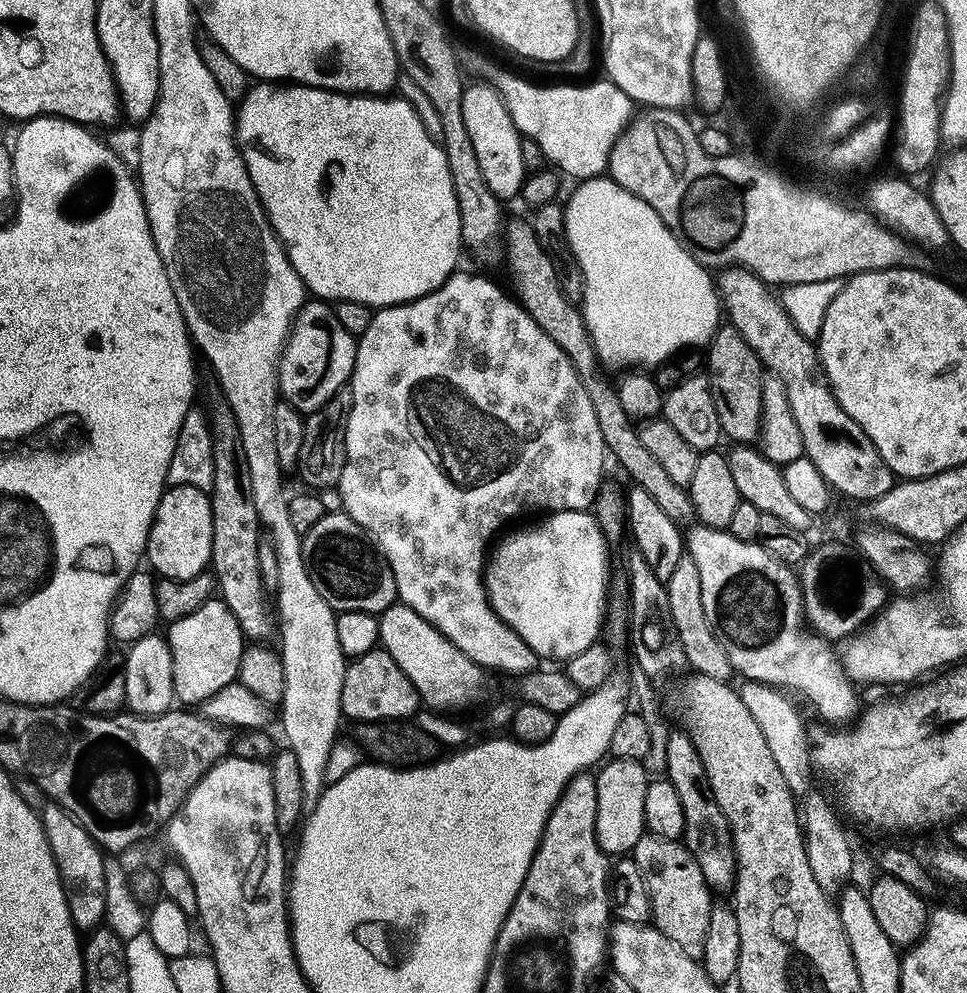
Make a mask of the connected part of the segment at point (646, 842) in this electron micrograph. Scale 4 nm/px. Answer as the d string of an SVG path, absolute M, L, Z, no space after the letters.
M651 834L638 838L638 846L632 848L630 858L638 870L642 870L642 878L650 894L651 923L666 934L670 942L678 942L690 958L700 960L706 946L706 925L710 922L710 910L714 903L714 892L702 874L702 866L698 866L688 847L680 840Z

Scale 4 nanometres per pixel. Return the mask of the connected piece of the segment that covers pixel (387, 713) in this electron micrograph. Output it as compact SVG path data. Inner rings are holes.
M380 646L366 654L353 656L347 661L342 678L342 702L340 711L355 722L404 722L421 711L418 690L394 658Z

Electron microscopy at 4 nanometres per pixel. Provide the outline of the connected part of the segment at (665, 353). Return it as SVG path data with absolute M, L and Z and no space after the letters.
M607 175L592 176L589 180L579 181L575 185L572 197L569 198L568 204L563 205L564 210L564 233L568 239L568 251L572 253L572 259L576 261L576 266L581 274L584 275L584 295L582 297L582 311L586 330L592 339L592 345L596 347L596 356L599 358L601 365L605 369L620 368L619 370L632 370L639 366L644 370L652 370L655 364L660 364L663 360L671 358L675 352L680 352L683 348L696 348L707 345L712 339L716 329L722 324L722 305L720 303L720 293L717 285L714 283L714 276L709 269L700 264L687 250L684 244L674 233L658 218L658 214L642 198L630 194L622 186L618 186Z

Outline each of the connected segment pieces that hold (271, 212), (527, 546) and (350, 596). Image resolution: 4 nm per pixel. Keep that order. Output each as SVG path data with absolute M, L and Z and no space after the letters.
M256 82L249 87L244 99L234 112L236 143L244 156L244 165L254 182L254 190L262 202L264 212L281 246L286 250L298 278L313 297L325 302L349 300L372 305L379 310L389 304L405 304L430 294L446 278L457 271L456 259L462 253L460 215L454 198L454 182L450 182L450 166L446 166L443 147L429 134L426 126L412 109L412 104L396 94L349 94L328 92L324 88L311 88L305 84L284 82L277 86L272 82Z
M591 511L554 512L545 515L537 524L512 532L500 545L491 549L486 564L486 587L493 610L513 628L536 652L537 657L567 662L574 654L582 654L597 643L606 615L606 601L610 595L608 584L609 541L604 539L595 515Z
M325 512L308 532L303 533L300 545L310 582L314 582L318 594L322 594L337 613L358 610L379 614L397 603L396 583L390 566L371 536L347 512Z

